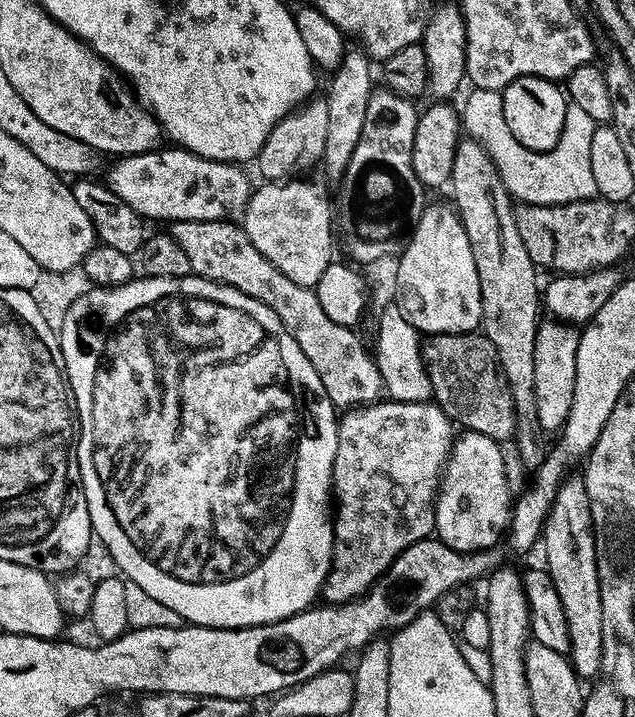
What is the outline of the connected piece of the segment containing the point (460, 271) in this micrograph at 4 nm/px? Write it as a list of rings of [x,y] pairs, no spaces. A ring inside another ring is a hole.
[[[429,203],[415,221],[416,229],[412,232],[412,237],[407,237],[403,252],[399,253],[398,261],[400,265],[396,268],[396,280],[400,283],[400,298],[398,305],[404,314],[405,319],[416,328],[420,334],[433,334],[443,332],[473,332],[481,327],[482,318],[482,290],[478,286],[478,266],[474,266],[474,254],[470,250],[470,238],[466,238],[466,230],[462,226],[460,217],[456,215],[451,207],[443,208],[440,204]]]

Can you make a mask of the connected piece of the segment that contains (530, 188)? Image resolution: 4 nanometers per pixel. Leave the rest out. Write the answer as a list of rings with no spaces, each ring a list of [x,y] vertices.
[[[473,87],[472,93],[464,100],[462,107],[462,128],[471,139],[477,140],[490,154],[508,195],[513,201],[522,204],[577,204],[579,200],[590,200],[597,195],[594,186],[594,174],[590,170],[590,124],[587,119],[569,118],[565,124],[558,142],[548,152],[535,152],[524,148],[514,134],[510,134],[510,126],[506,126],[506,114],[502,114],[502,95],[494,90]]]

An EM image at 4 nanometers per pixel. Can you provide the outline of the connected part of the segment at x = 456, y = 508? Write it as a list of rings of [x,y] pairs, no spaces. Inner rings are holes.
[[[465,431],[464,440],[453,441],[448,462],[441,473],[440,487],[437,489],[434,529],[437,539],[459,552],[478,552],[493,549],[511,517],[512,497],[506,476],[503,448],[499,441],[488,435]]]

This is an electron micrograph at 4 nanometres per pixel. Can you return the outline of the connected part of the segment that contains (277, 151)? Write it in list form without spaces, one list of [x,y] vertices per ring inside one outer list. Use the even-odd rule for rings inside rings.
[[[315,98],[299,105],[295,110],[283,116],[266,138],[262,150],[256,155],[255,167],[260,167],[265,181],[289,181],[303,177],[312,167],[324,159],[326,150],[326,130],[328,129],[328,101]]]

